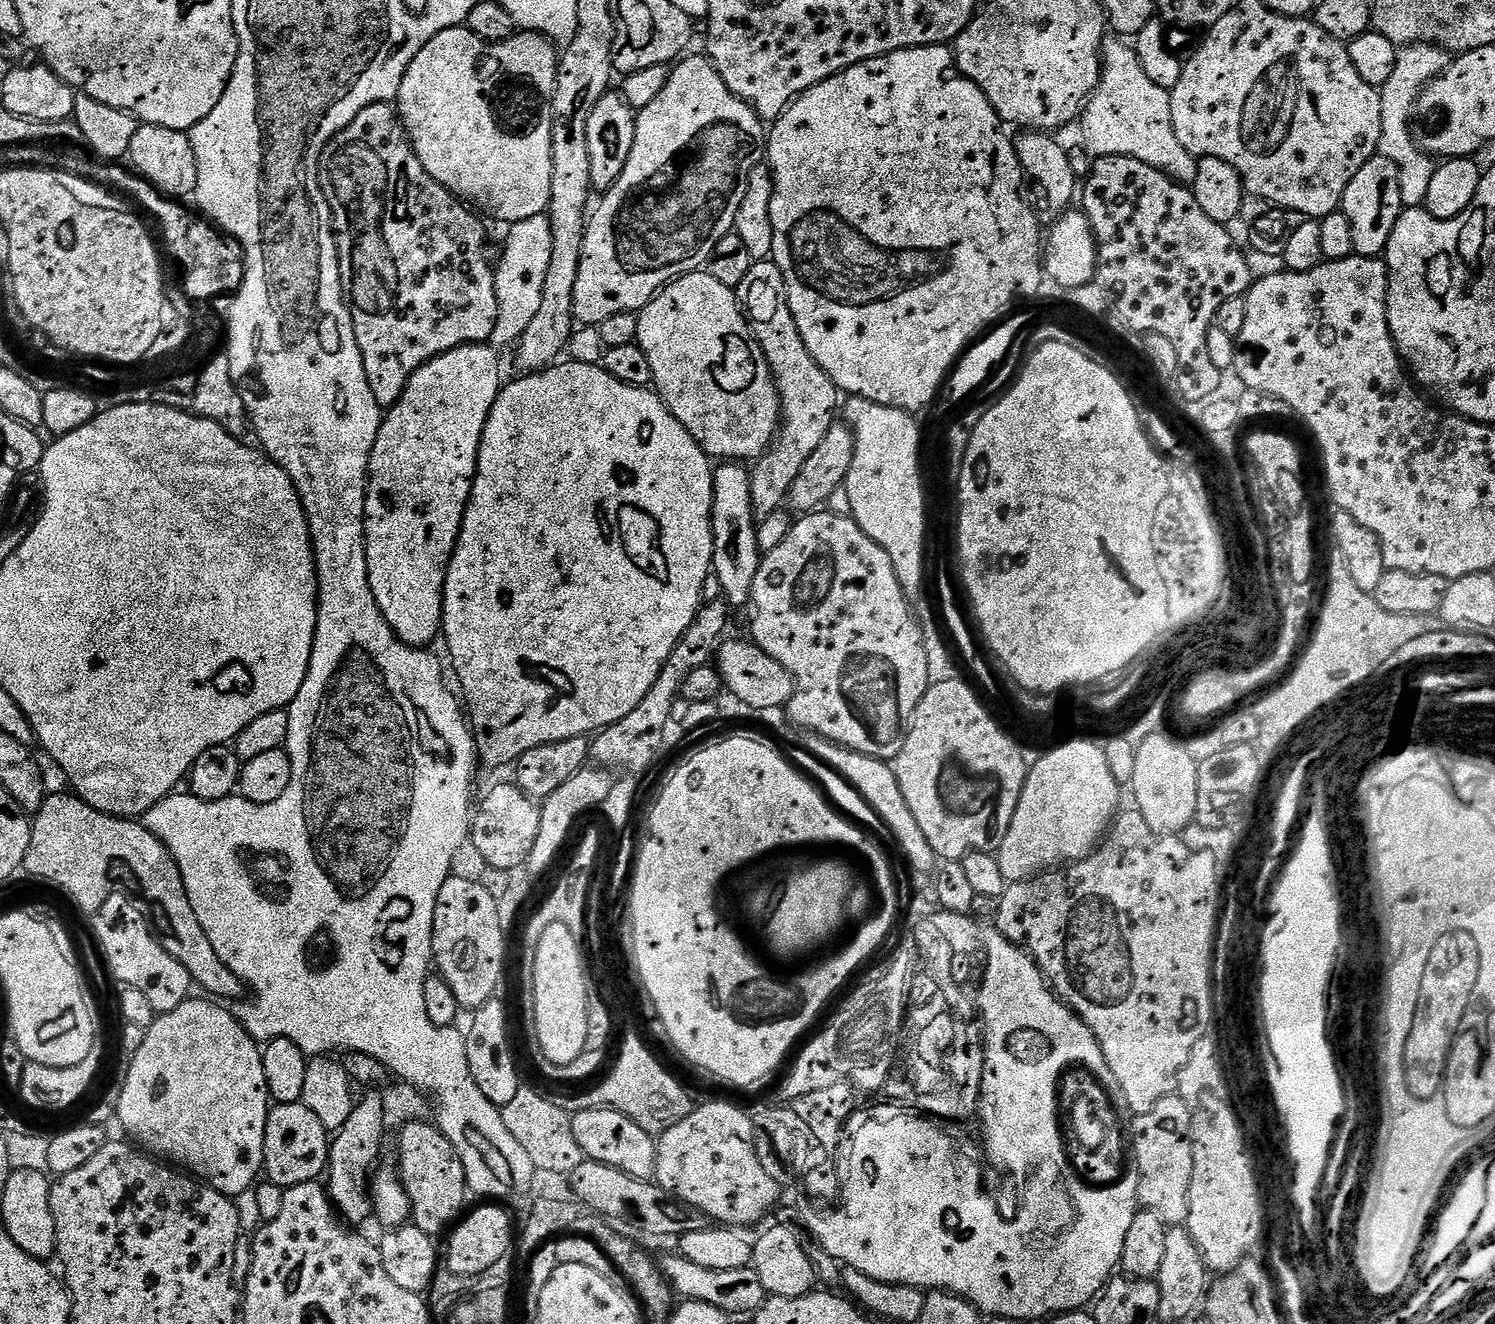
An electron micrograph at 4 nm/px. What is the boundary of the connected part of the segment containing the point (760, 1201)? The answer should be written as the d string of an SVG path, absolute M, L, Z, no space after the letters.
M724 1100L701 1103L693 1107L689 1116L682 1118L670 1130L660 1133L656 1140L655 1183L671 1192L677 1200L702 1210L709 1221L720 1226L737 1230L747 1229L747 1224L756 1224L776 1204L782 1192L781 1185L766 1174L758 1154L754 1150L754 1130L751 1115L743 1112L736 1104L727 1104Z

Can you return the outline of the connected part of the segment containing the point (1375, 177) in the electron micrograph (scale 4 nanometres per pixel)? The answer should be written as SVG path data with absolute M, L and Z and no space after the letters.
M1371 156L1344 191L1342 210L1353 228L1355 255L1383 257L1403 208L1402 190L1398 190L1398 166L1385 156Z

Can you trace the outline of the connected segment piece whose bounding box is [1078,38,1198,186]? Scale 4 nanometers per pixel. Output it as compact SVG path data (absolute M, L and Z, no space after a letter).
M1120 38L1105 39L1100 84L1092 91L1078 121L1078 128L1084 131L1083 143L1093 157L1138 158L1162 170L1173 180L1190 186L1196 180L1198 160L1186 150L1186 146L1182 146L1182 142L1178 142L1178 134L1174 134L1171 101L1169 89L1156 85L1146 70L1142 70L1142 62L1131 43Z

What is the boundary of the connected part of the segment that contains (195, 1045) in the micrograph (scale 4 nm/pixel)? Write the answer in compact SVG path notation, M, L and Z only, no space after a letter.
M189 998L183 1000L174 1010L157 1015L156 1020L147 1028L138 1054L134 1054L130 1058L129 1064L132 1065L129 1066L128 1073L122 1076L118 1123L120 1122L121 1126L133 1136L131 1139L141 1149L187 1170L193 1177L199 1178L214 1190L218 1190L223 1196L237 1198L236 1196L242 1195L248 1187L249 1191L257 1183L258 1177L256 1175L261 1175L264 1166L264 1143L266 1142L266 1122L270 1111L270 1097L266 1086L266 1074L262 1066L262 1048L257 1041L252 1039L251 1034L242 1027L239 1019L233 1013L231 1016L224 1009L227 1007L223 1003L213 1002L208 998L203 999Z

